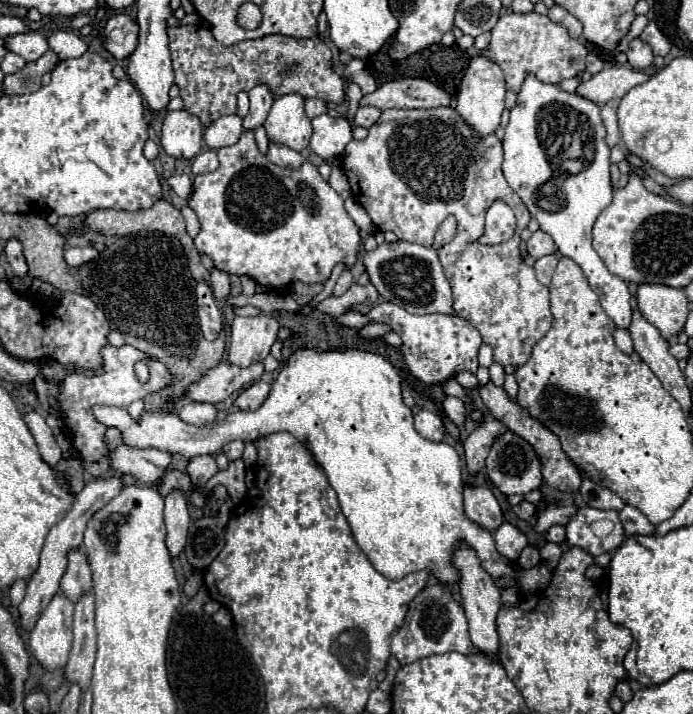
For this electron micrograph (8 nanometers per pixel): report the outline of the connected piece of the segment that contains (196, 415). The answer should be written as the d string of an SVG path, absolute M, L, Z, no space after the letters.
M183 402L179 408L179 418L187 424L195 426L207 426L215 422L217 418L217 408L213 404L197 404L197 402Z

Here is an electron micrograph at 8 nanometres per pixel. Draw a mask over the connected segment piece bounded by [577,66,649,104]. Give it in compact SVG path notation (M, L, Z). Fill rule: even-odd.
M613 66L591 76L591 80L581 82L577 88L577 94L597 104L605 104L605 102L623 98L633 86L645 82L647 78L649 76L645 72L637 72L631 66Z

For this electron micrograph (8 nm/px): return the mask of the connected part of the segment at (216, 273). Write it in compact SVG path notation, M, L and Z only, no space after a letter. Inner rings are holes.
M211 270L211 290L215 294L215 298L223 304L227 304L229 298L229 274L223 270Z

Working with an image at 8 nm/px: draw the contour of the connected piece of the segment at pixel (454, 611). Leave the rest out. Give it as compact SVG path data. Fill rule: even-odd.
M447 584L427 586L409 606L409 616L405 616L405 624L395 632L391 640L391 654L399 660L399 664L409 664L425 656L461 652L475 654L479 652L467 632L467 620L461 604L453 598Z

